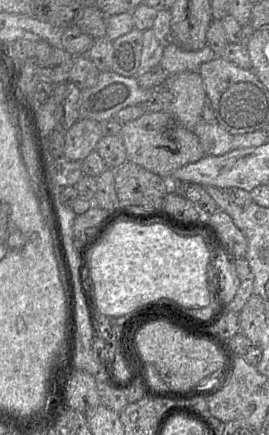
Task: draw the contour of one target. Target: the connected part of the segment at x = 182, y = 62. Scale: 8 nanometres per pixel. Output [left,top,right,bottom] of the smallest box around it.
[161,42,215,75]

